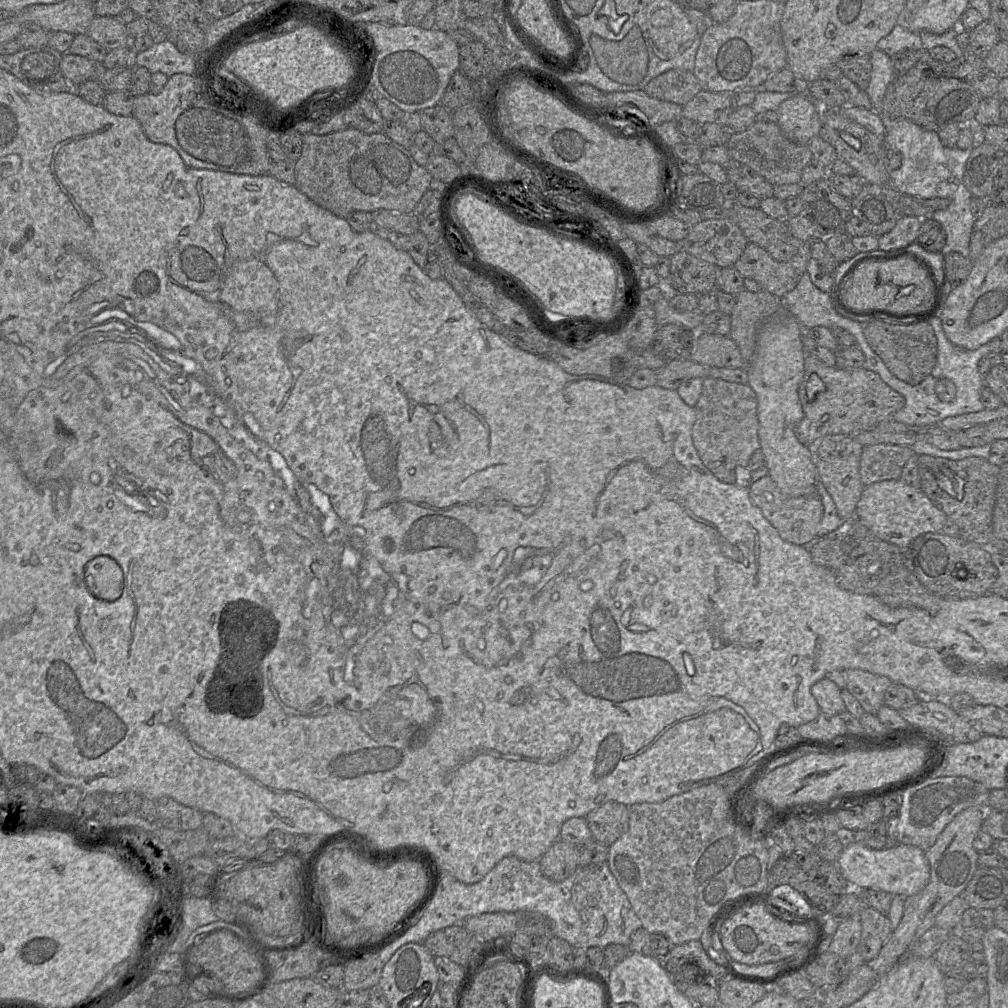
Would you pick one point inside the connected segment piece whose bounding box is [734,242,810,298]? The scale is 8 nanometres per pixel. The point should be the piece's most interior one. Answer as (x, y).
(776, 277)

